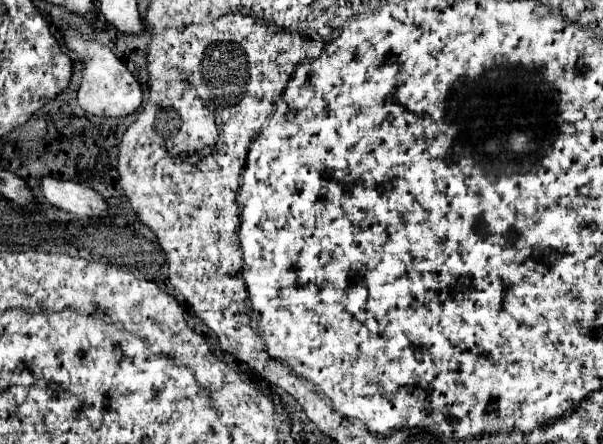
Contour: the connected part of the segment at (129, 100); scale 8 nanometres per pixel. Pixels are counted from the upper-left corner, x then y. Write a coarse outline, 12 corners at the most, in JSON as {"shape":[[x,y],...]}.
{"shape":[[65,27],[83,61],[83,111],[123,119],[141,85],[107,45]]}

